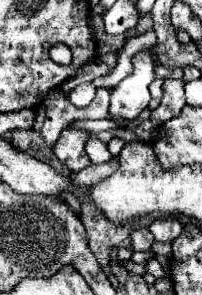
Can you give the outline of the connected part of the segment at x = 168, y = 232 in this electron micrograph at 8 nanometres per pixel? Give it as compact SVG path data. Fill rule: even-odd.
M159 218L159 220L153 220L149 230L159 242L173 242L183 232L183 226L177 218Z

